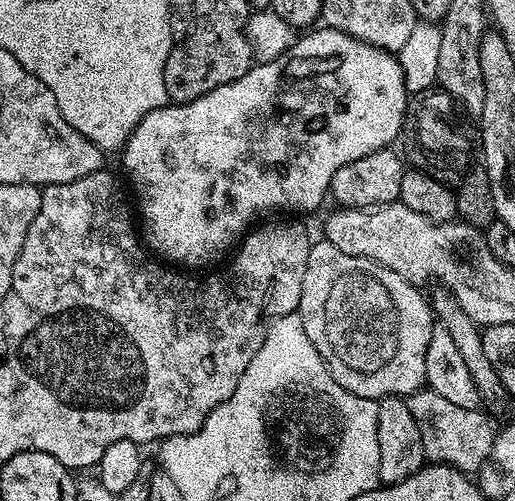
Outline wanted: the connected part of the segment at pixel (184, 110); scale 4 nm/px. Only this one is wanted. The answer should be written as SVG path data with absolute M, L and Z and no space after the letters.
M322 25L317 29L307 30L303 35L306 35L303 39L302 36L295 38L293 45L283 55L276 57L276 61L251 66L250 71L244 73L244 77L228 85L220 85L220 89L212 89L212 93L204 93L204 97L196 97L196 101L152 109L152 113L143 117L136 125L134 132L127 137L126 145L120 151L122 167L126 170L131 185L134 186L135 197L138 198L136 211L140 216L141 238L145 246L159 260L170 265L177 265L182 269L209 268L206 267L209 263L216 262L226 250L229 252L259 222L258 215L266 215L269 211L316 210L321 205L322 198L327 198L332 177L336 177L336 169L352 161L360 161L360 157L368 153L376 153L389 148L393 144L390 142L393 139L395 142L401 136L402 123L406 120L408 92L405 73L397 54L386 51L383 47L374 47L370 43L354 39L348 33L338 31L335 27Z

